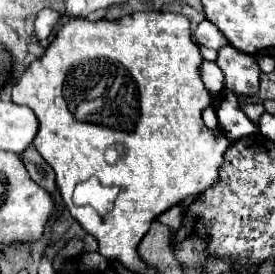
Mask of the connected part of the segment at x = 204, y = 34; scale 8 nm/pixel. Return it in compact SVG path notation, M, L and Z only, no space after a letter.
M203 20L197 26L197 30L195 30L195 42L203 44L207 48L213 48L213 50L219 50L221 46L227 44L227 40L223 38L223 34L209 20Z

